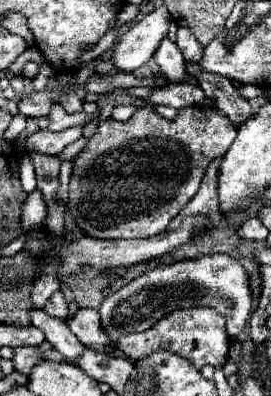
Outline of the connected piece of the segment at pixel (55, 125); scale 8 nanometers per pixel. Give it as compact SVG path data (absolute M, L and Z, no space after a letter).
M53 105L49 113L50 124L48 129L53 132L60 132L69 127L85 125L92 119L97 118L99 111L93 114L87 114L84 111L68 114L61 105Z

